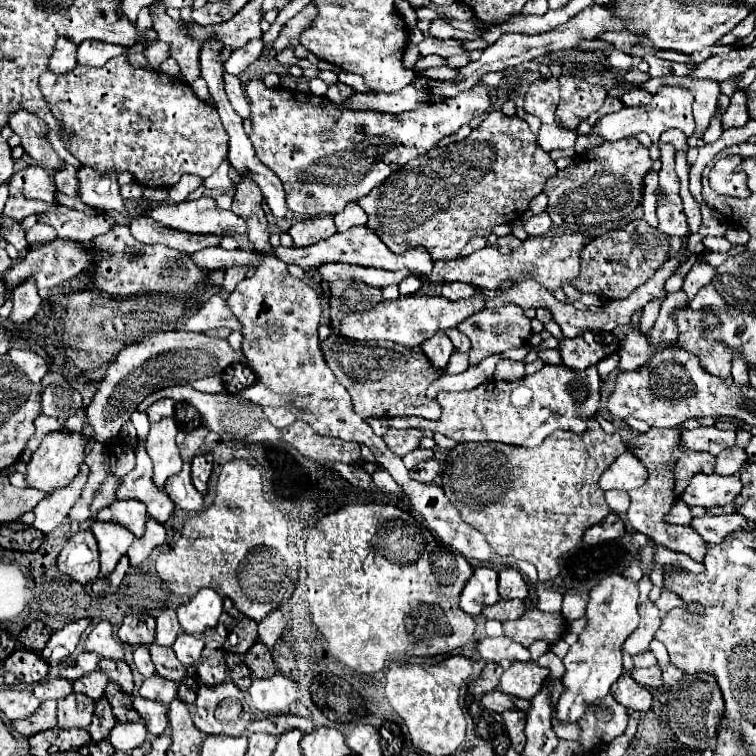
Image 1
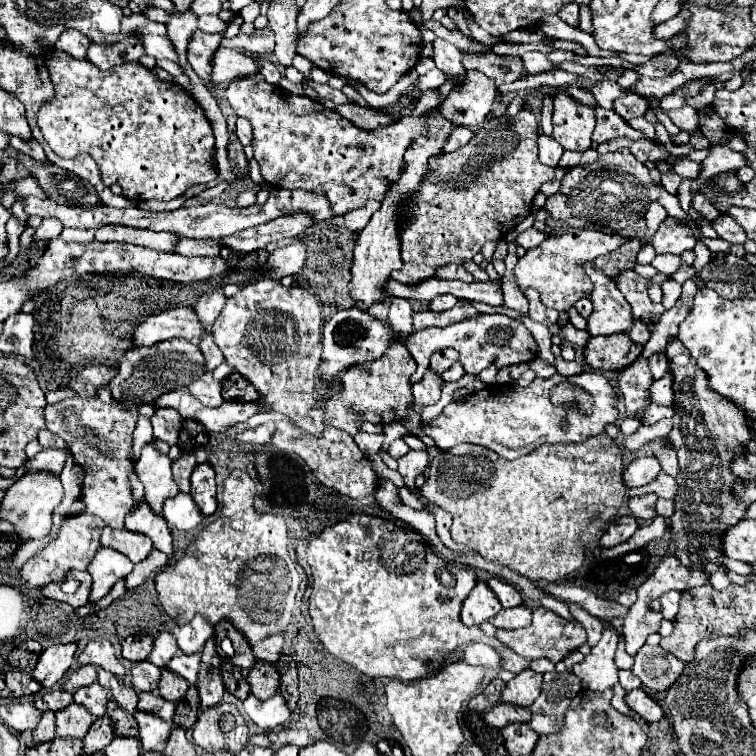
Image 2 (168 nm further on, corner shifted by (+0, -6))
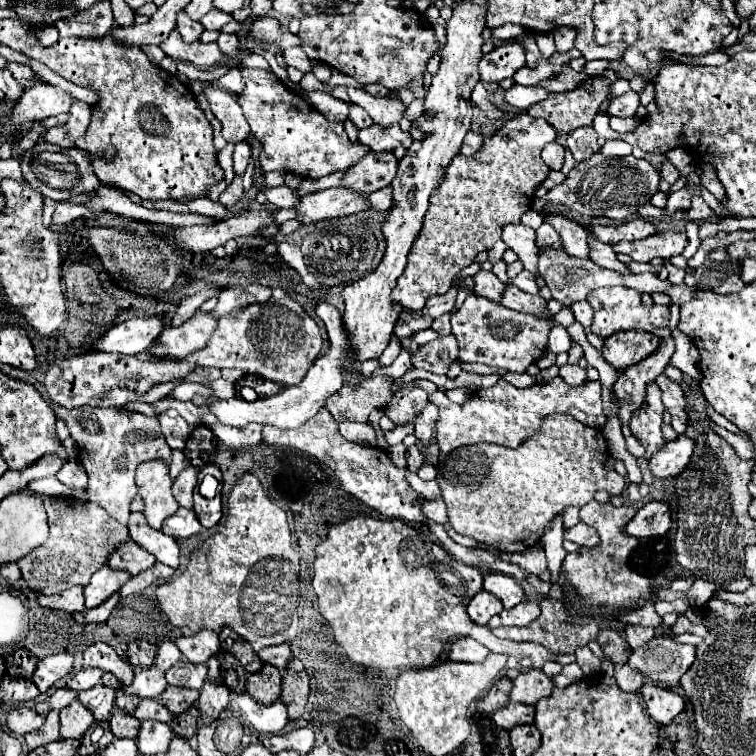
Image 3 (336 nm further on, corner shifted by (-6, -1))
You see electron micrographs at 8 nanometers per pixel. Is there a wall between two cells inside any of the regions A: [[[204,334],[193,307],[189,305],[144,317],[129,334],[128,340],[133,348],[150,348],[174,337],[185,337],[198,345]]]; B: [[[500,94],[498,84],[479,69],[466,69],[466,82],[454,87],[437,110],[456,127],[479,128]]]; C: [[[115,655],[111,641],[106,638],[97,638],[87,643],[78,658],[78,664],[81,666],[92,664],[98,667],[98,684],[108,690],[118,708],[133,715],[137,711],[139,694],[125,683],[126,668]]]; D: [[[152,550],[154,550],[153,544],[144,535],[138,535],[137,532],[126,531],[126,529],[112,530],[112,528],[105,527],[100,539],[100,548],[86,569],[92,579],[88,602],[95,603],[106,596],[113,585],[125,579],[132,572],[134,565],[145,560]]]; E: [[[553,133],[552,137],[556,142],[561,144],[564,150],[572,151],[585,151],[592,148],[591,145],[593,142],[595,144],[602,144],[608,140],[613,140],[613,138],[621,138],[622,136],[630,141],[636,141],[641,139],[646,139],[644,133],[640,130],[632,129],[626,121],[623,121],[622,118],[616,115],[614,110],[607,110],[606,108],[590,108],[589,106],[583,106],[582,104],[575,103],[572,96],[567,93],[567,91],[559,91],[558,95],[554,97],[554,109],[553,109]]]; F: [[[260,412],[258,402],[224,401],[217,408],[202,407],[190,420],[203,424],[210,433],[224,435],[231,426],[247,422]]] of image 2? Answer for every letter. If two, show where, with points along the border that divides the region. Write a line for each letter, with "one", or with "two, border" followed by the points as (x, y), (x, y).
A: one
B: one
C: two, border (98, 669), (105, 669), (123, 679)
D: two, border (100, 547), (108, 547), (119, 551), (133, 565)
E: two, border (594, 108), (593, 118), (595, 123), (591, 133), (592, 142)
F: one

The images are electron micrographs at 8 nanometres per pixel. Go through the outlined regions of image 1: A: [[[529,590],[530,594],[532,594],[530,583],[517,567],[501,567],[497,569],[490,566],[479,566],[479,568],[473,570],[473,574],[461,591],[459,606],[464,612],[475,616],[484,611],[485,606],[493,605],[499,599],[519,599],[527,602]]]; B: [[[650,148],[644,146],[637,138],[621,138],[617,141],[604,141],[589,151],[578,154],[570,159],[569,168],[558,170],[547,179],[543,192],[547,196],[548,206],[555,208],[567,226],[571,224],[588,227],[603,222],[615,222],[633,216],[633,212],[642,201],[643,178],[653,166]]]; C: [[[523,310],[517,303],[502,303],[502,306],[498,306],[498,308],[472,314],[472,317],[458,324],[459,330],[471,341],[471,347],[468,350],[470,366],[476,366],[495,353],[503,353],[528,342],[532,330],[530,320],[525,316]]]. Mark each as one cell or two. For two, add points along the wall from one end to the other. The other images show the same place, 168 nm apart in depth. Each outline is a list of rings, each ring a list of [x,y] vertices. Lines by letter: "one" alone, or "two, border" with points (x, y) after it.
A: two, border (498, 569), (497, 590), (500, 598)
B: one
C: one

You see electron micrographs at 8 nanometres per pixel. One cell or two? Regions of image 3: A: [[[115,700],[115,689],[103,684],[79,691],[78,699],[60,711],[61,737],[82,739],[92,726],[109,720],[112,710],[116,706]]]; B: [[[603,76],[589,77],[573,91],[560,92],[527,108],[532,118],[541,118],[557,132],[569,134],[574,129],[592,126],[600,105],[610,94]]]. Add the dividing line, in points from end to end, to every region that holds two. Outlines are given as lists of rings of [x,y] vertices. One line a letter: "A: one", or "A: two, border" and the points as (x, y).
A: two, border (77, 700), (88, 711), (97, 722)
B: one

